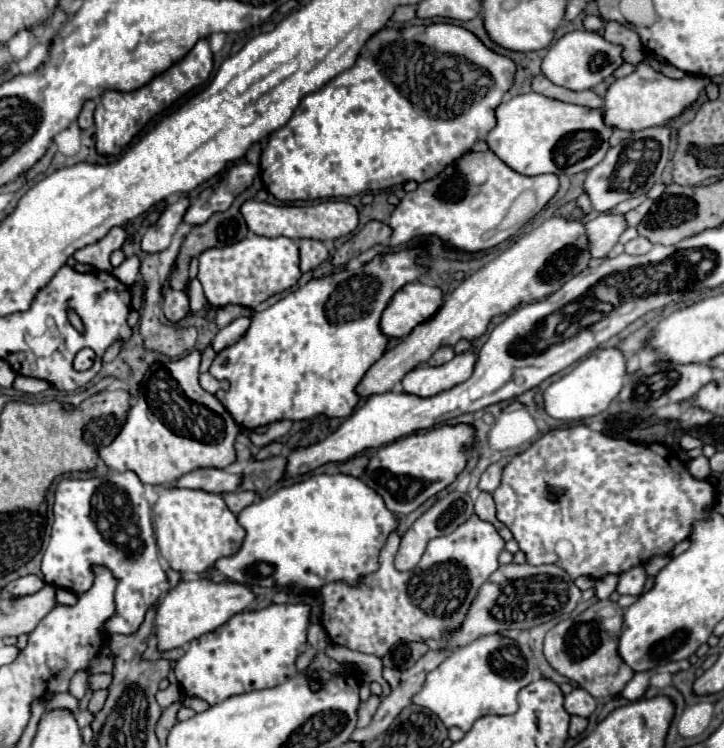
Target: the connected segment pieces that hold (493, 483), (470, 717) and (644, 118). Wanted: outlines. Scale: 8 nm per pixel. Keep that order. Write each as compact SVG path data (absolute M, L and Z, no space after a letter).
M491 464L483 476L481 476L481 482L479 482L479 488L485 490L485 492L493 492L499 484L501 484L501 472L503 472L503 466L501 464Z
M489 634L473 640L465 648L457 648L445 662L427 674L425 686L413 696L413 704L429 708L451 728L457 726L469 732L481 716L509 716L517 712L517 692L533 682L535 658L529 646L517 644L511 638Z
M641 62L633 74L625 78L617 78L609 86L605 96L605 124L621 130L631 130L631 132L645 130L651 126L665 126L671 120L679 118L685 112L685 108L697 102L705 84L707 80L703 76L685 74L683 78L675 80L663 76L661 72L655 72L651 66Z

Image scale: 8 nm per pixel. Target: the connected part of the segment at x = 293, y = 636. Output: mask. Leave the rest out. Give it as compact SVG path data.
M269 604L267 608L257 612L235 614L229 622L225 622L217 630L191 640L189 650L177 660L175 678L179 680L187 696L197 696L207 704L219 704L233 694L275 688L277 684L283 684L295 674L297 670L295 660L307 648L307 624L309 624L309 606L305 604Z

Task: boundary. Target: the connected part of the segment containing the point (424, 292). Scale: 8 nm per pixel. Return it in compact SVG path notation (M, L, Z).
M423 282L405 284L381 316L381 330L389 338L405 338L421 320L429 320L443 304L443 292Z

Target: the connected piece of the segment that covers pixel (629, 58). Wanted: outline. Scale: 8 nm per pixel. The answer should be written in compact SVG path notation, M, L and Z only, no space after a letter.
M609 20L605 24L605 32L603 36L613 42L623 46L623 58L625 62L637 64L643 60L643 46L641 46L641 38L637 36L637 32L633 32L631 28L625 28L623 24L617 24L615 20Z

